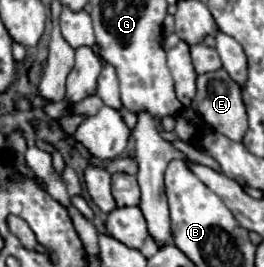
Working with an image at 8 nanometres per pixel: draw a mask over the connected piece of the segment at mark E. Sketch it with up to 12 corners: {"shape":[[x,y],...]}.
{"shape":[[224,69],[198,75],[192,107],[232,141],[246,133],[240,87]]}

